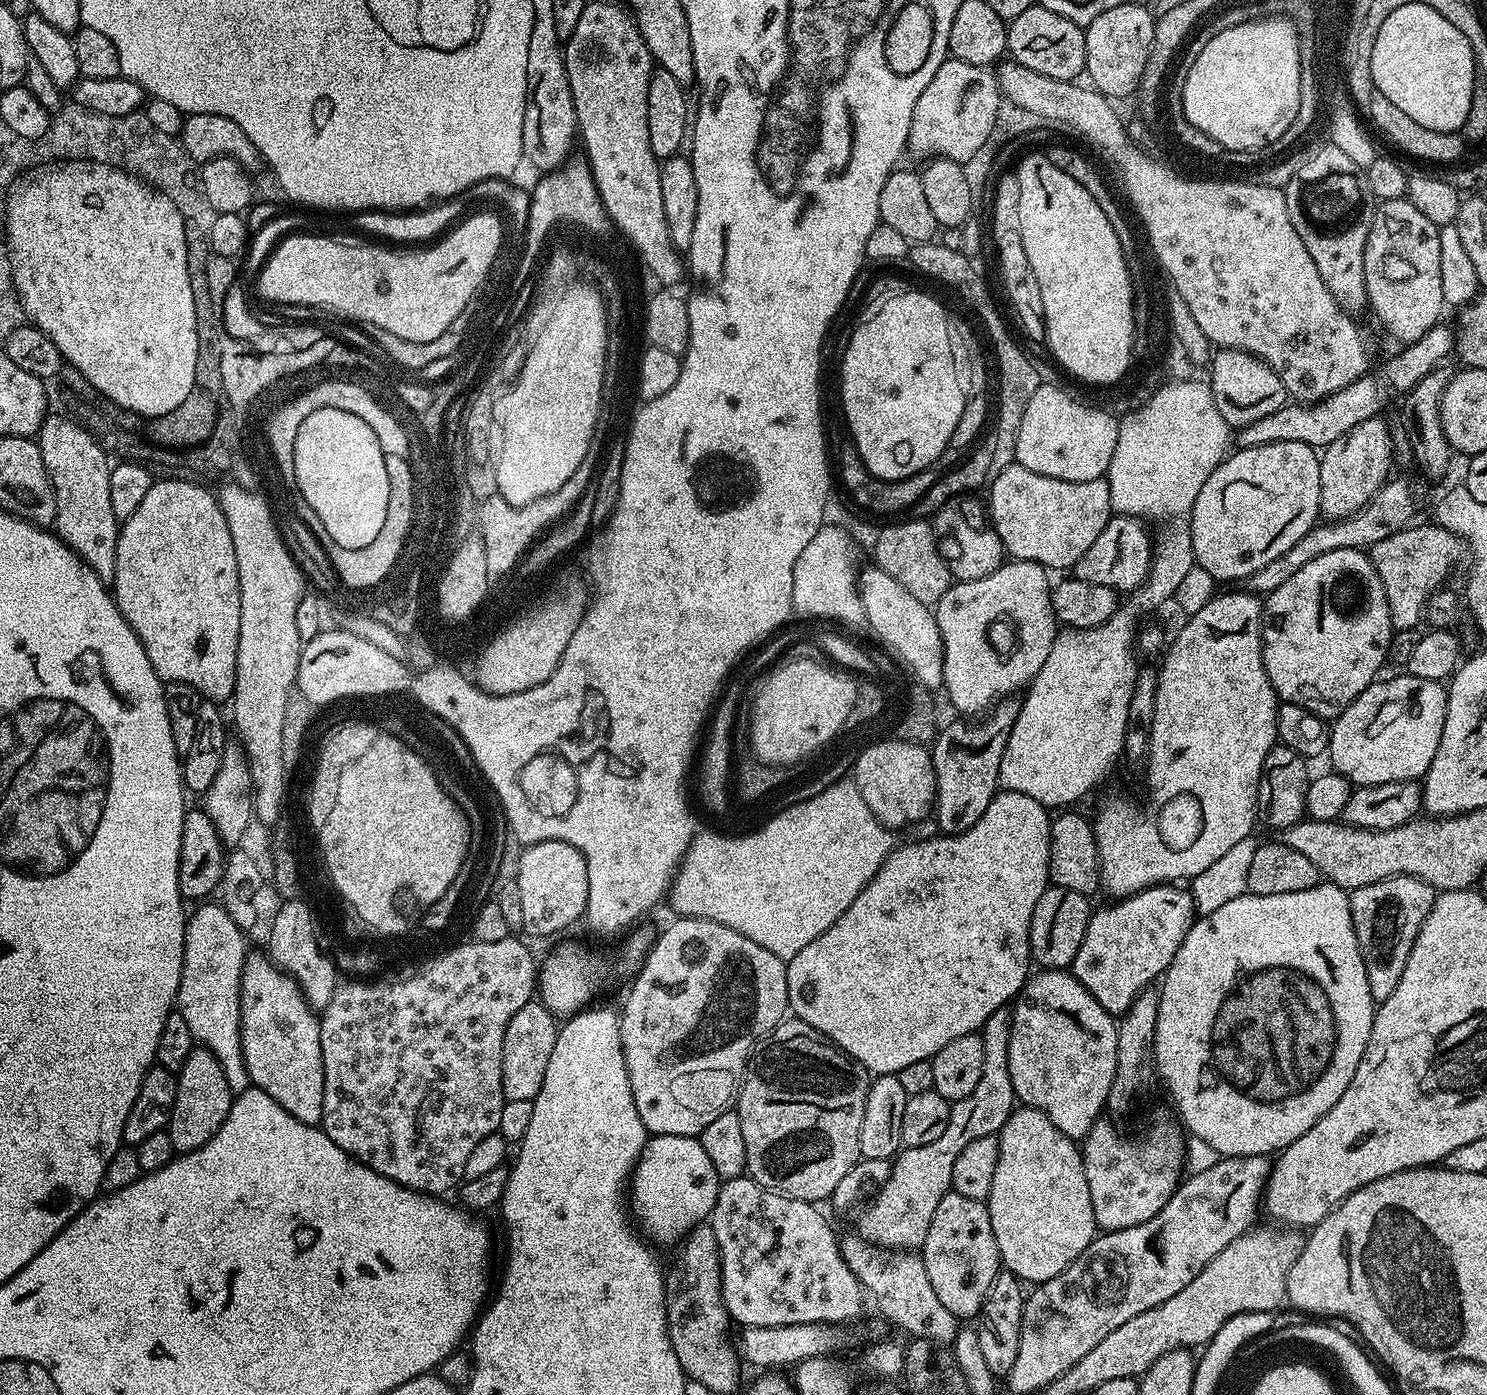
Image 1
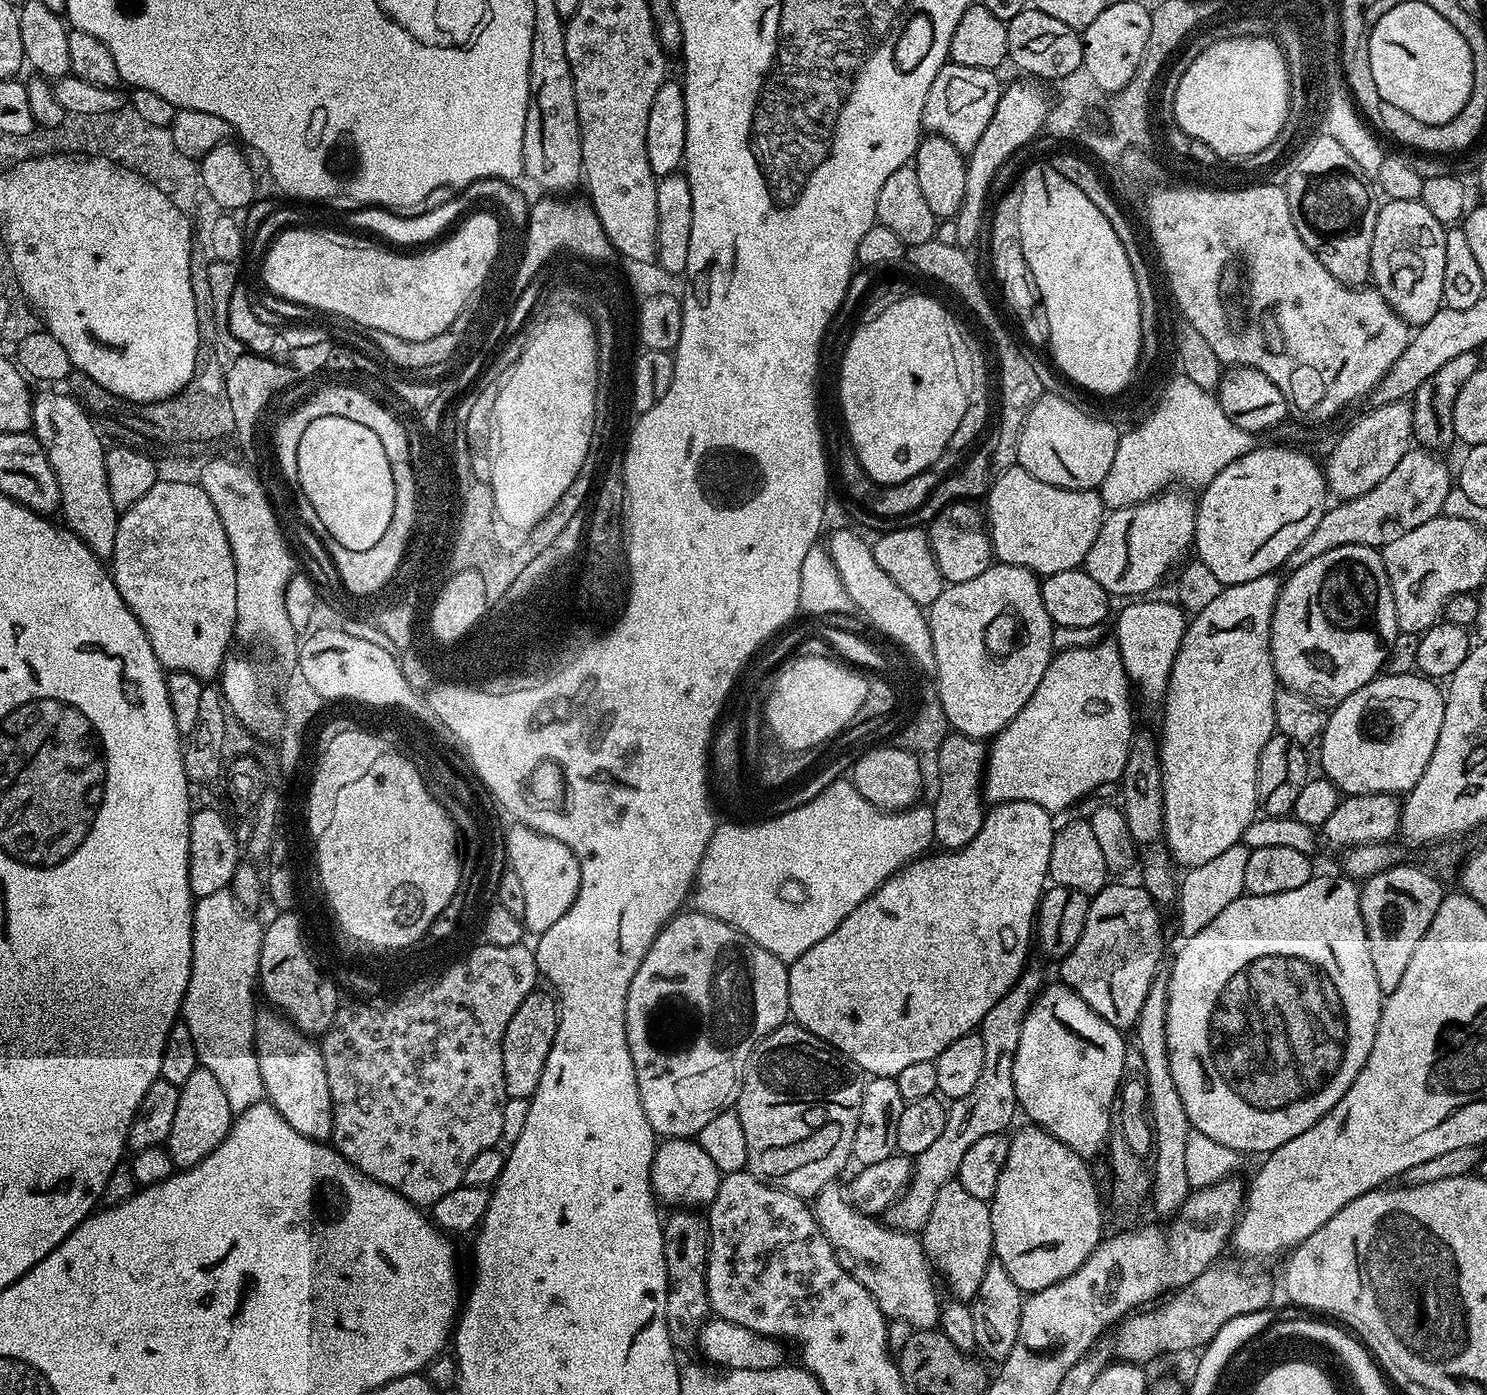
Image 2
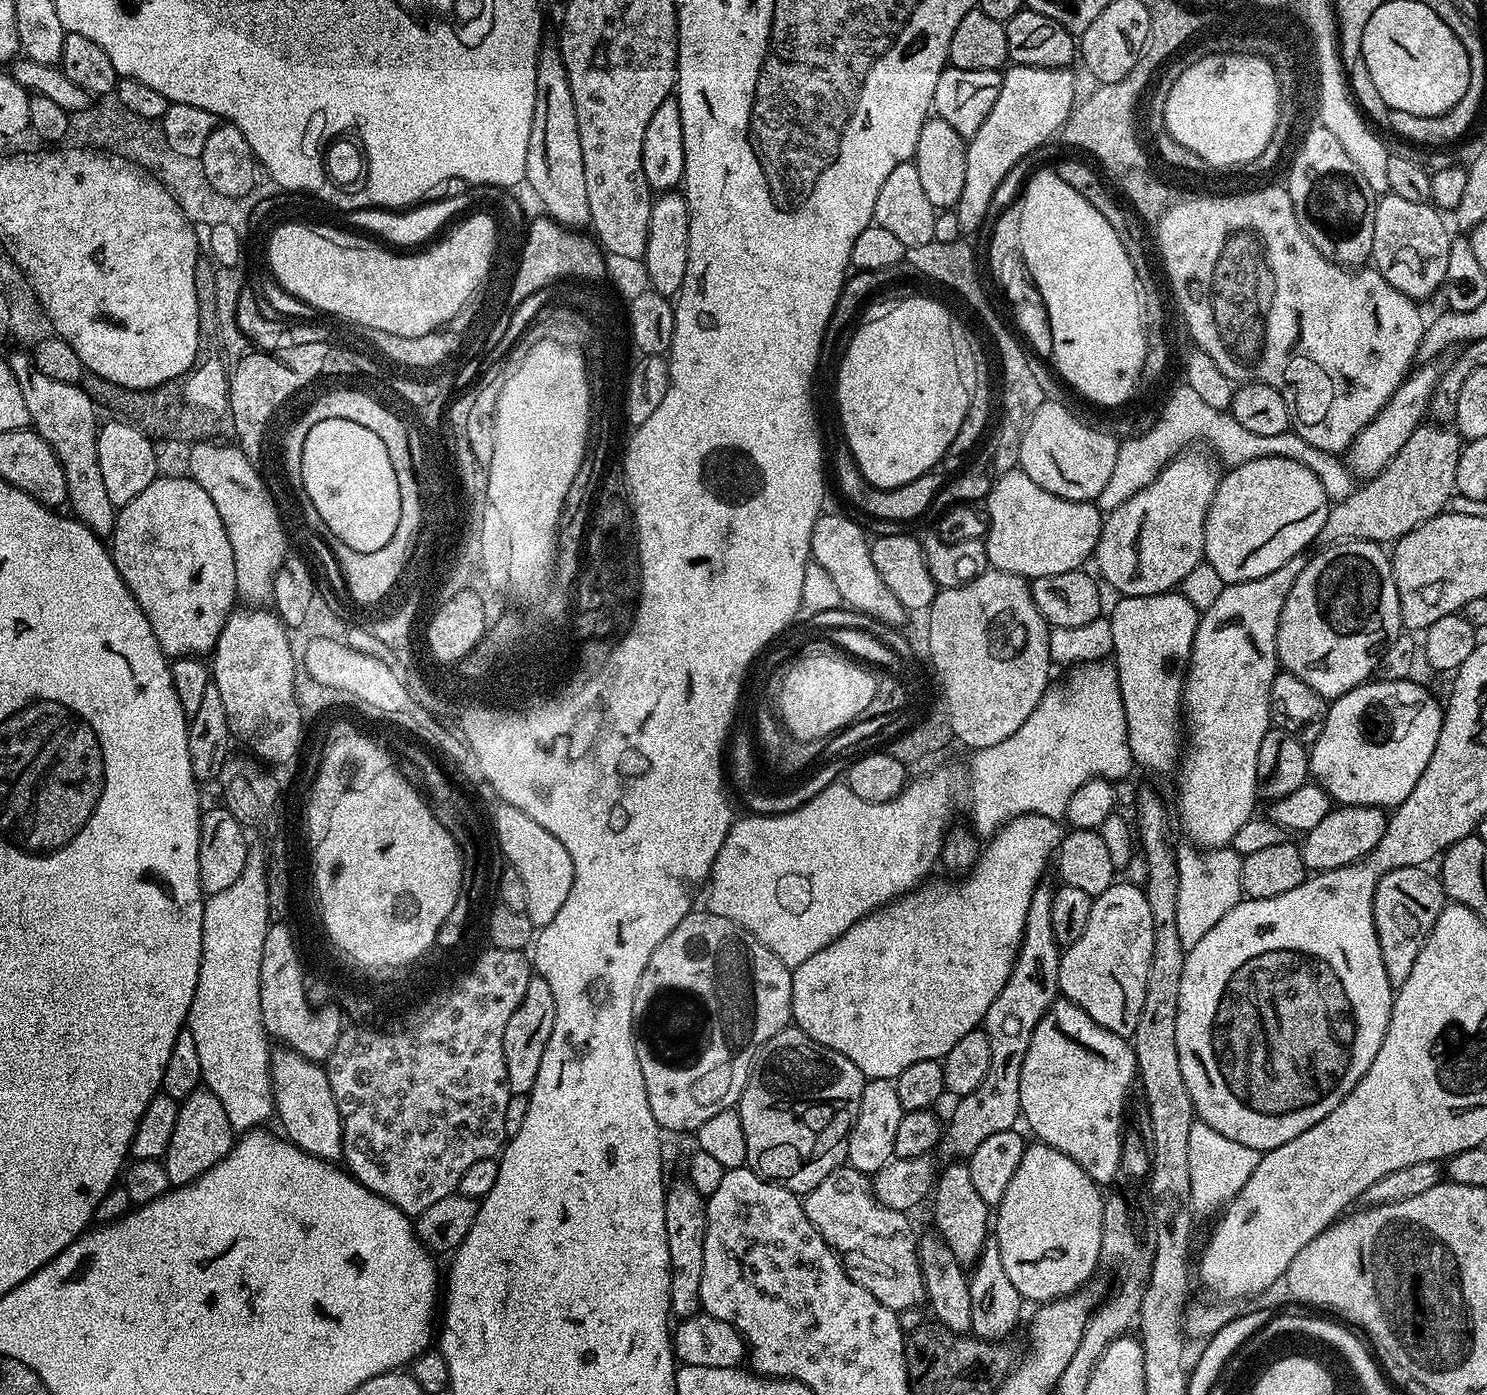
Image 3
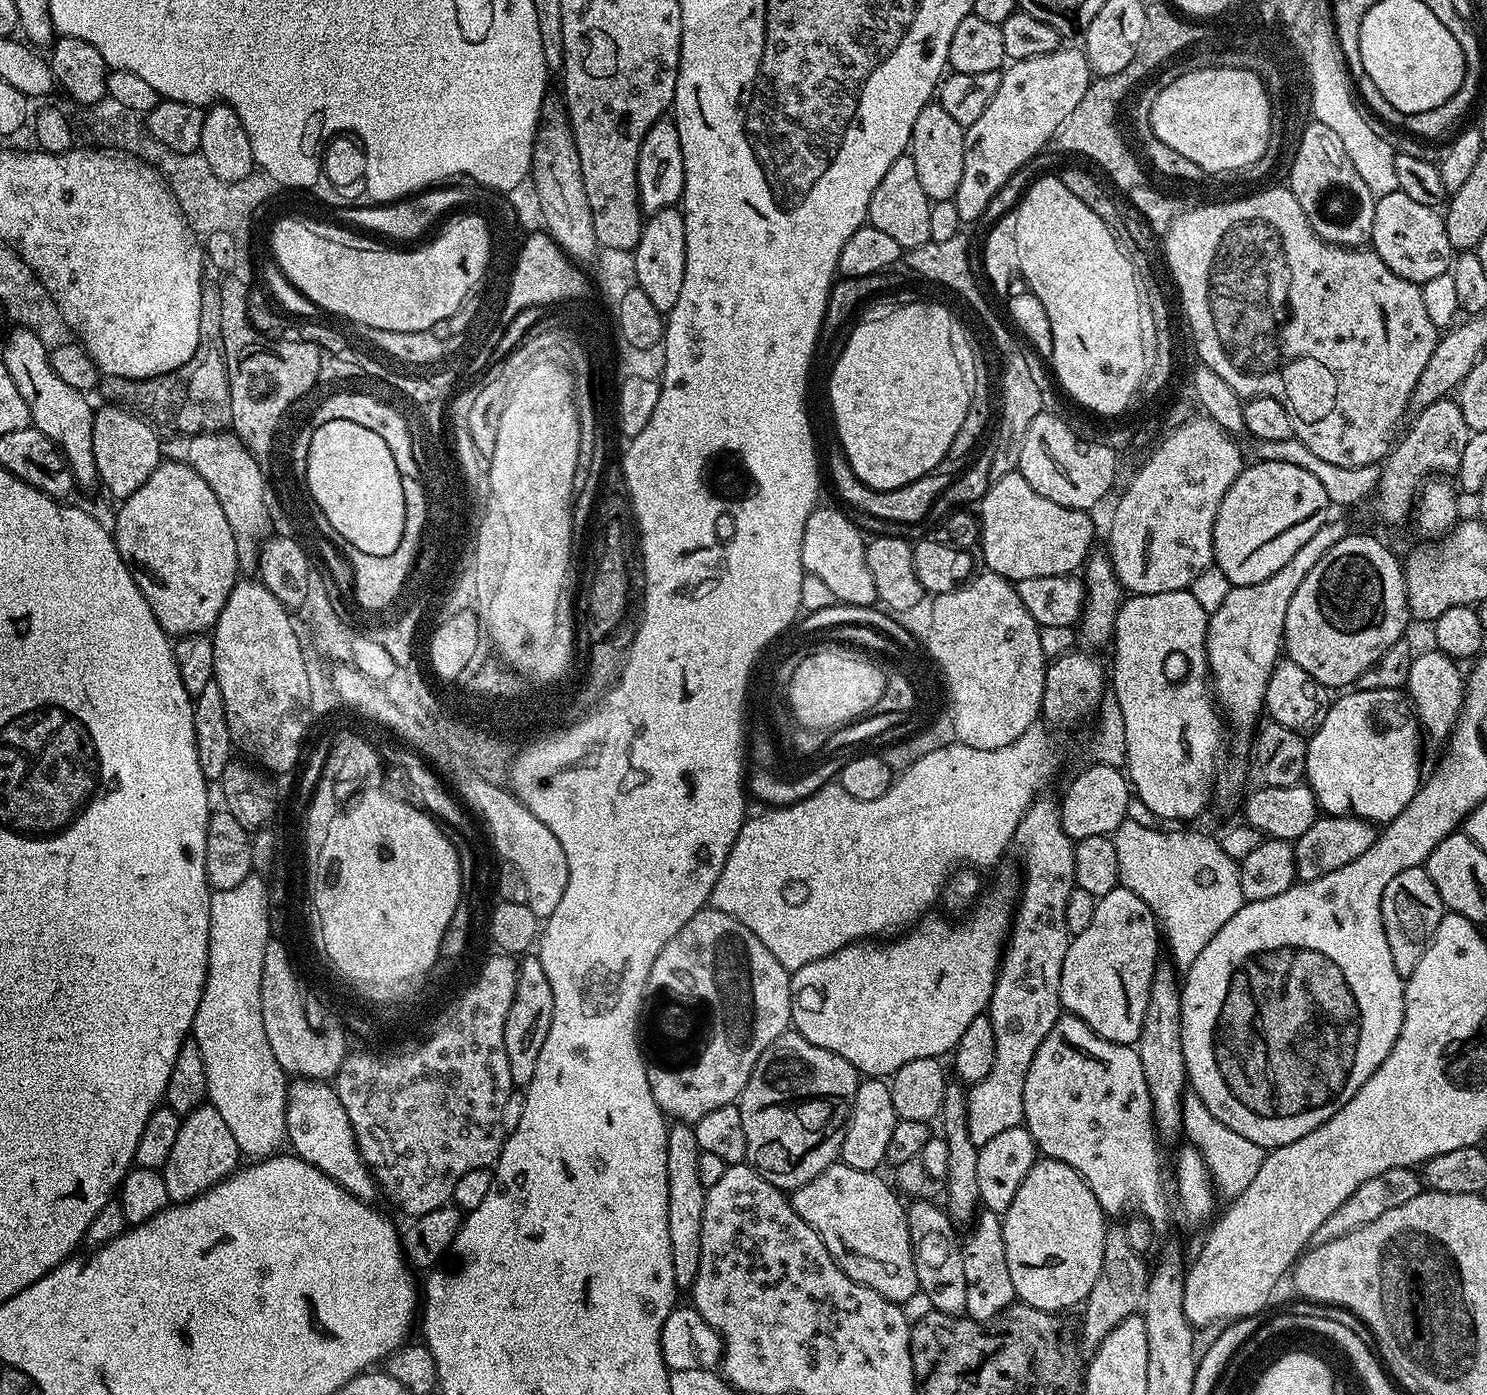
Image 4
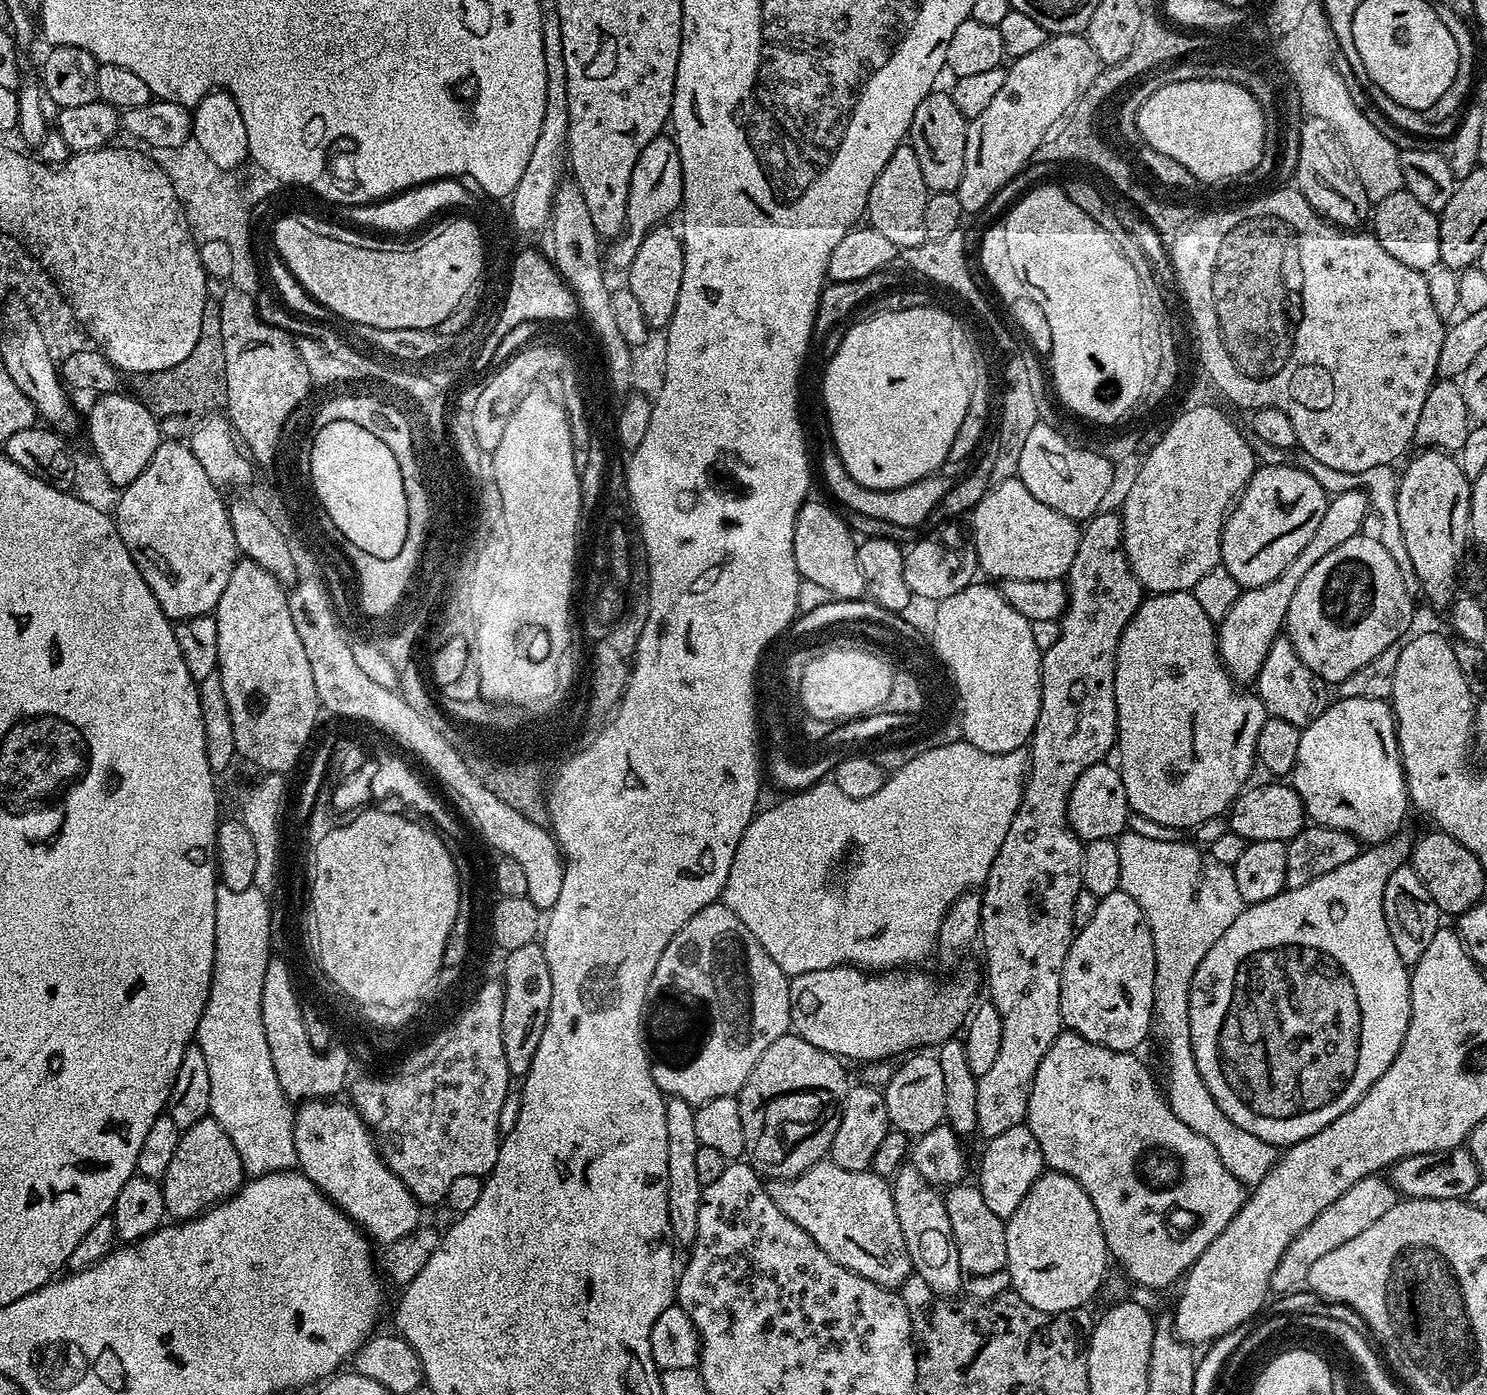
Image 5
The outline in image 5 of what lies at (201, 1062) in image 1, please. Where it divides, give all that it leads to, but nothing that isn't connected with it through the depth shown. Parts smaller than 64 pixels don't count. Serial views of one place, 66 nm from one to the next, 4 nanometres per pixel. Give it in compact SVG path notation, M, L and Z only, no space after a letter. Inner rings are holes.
M214 1119L194 1122L194 1126L181 1131L178 1150L174 1150L174 1158L162 1181L165 1213L176 1222L191 1220L208 1211L213 1204L236 1195L245 1180L242 1158L238 1158L230 1134L226 1134Z

